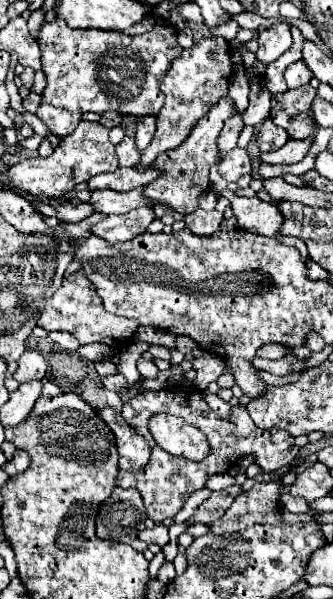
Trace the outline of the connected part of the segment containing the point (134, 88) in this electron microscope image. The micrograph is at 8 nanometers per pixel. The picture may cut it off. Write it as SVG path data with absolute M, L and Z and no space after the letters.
M55 19L53 23L43 23L37 41L41 45L47 87L35 113L59 137L73 133L85 111L101 115L115 111L137 119L157 115L165 103L159 83L171 61L183 51L177 43L177 31L161 23L149 33L125 35L121 31L69 29L65 21Z

